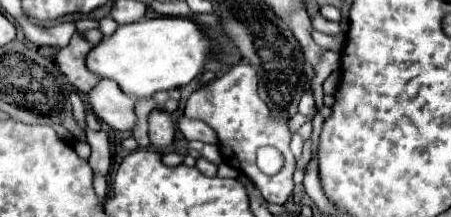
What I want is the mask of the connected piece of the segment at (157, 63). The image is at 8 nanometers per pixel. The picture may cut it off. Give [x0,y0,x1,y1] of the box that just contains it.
[85,18,213,98]

